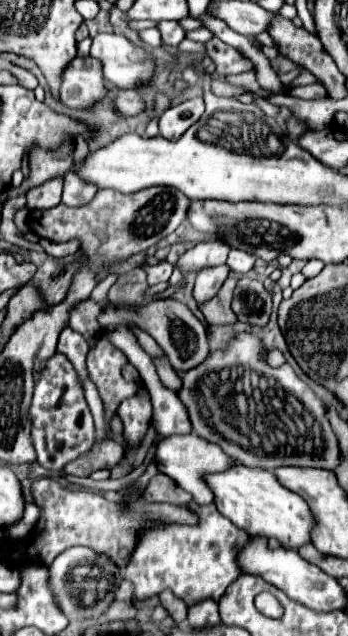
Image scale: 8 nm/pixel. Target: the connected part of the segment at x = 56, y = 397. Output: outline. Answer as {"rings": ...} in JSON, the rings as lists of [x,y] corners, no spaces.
{"rings":[[[55,353],[51,359],[47,359],[45,369],[37,379],[29,413],[33,421],[33,443],[37,451],[37,463],[43,469],[61,473],[69,461],[75,461],[79,455],[85,455],[95,443],[93,417],[79,385],[77,373],[69,359],[61,353]]]}

